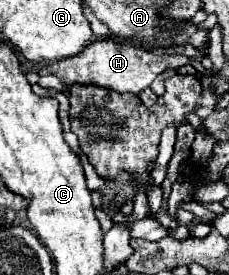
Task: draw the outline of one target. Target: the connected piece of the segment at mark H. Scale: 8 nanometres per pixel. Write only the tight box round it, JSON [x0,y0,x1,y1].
[40,38,210,94]

